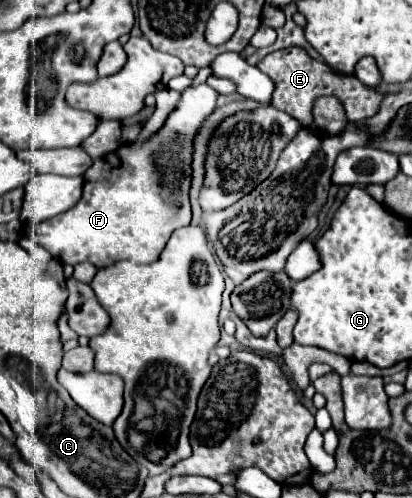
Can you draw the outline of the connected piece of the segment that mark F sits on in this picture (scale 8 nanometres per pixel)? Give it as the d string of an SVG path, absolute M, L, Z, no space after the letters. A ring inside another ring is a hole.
M208 84L186 88L174 112L166 118L164 126L144 142L126 142L118 150L94 158L92 166L84 172L84 192L76 206L40 222L36 228L36 242L40 242L56 260L76 266L90 262L96 268L108 268L114 262L128 260L134 264L152 264L158 260L168 238L174 230L190 226L190 184L192 184L192 152L194 138L200 126L216 108L218 92Z

